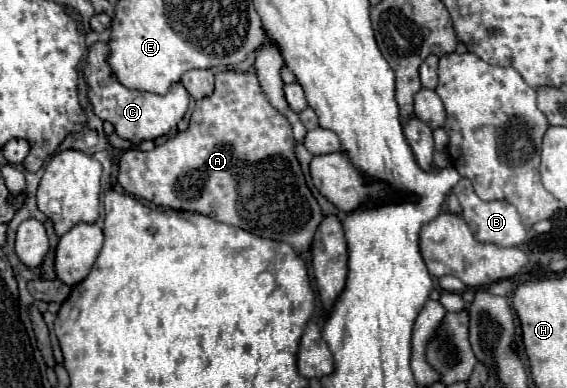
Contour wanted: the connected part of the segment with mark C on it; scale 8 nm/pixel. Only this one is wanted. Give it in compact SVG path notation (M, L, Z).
M95 43L89 49L87 63L83 69L85 81L89 85L89 101L95 109L95 115L103 121L113 123L115 133L123 139L129 139L135 145L145 139L157 139L157 137L167 135L187 113L187 105L189 105L187 89L181 83L175 83L163 97L149 93L149 91L127 89L117 81L115 73L107 65L107 57L109 57L107 43Z

